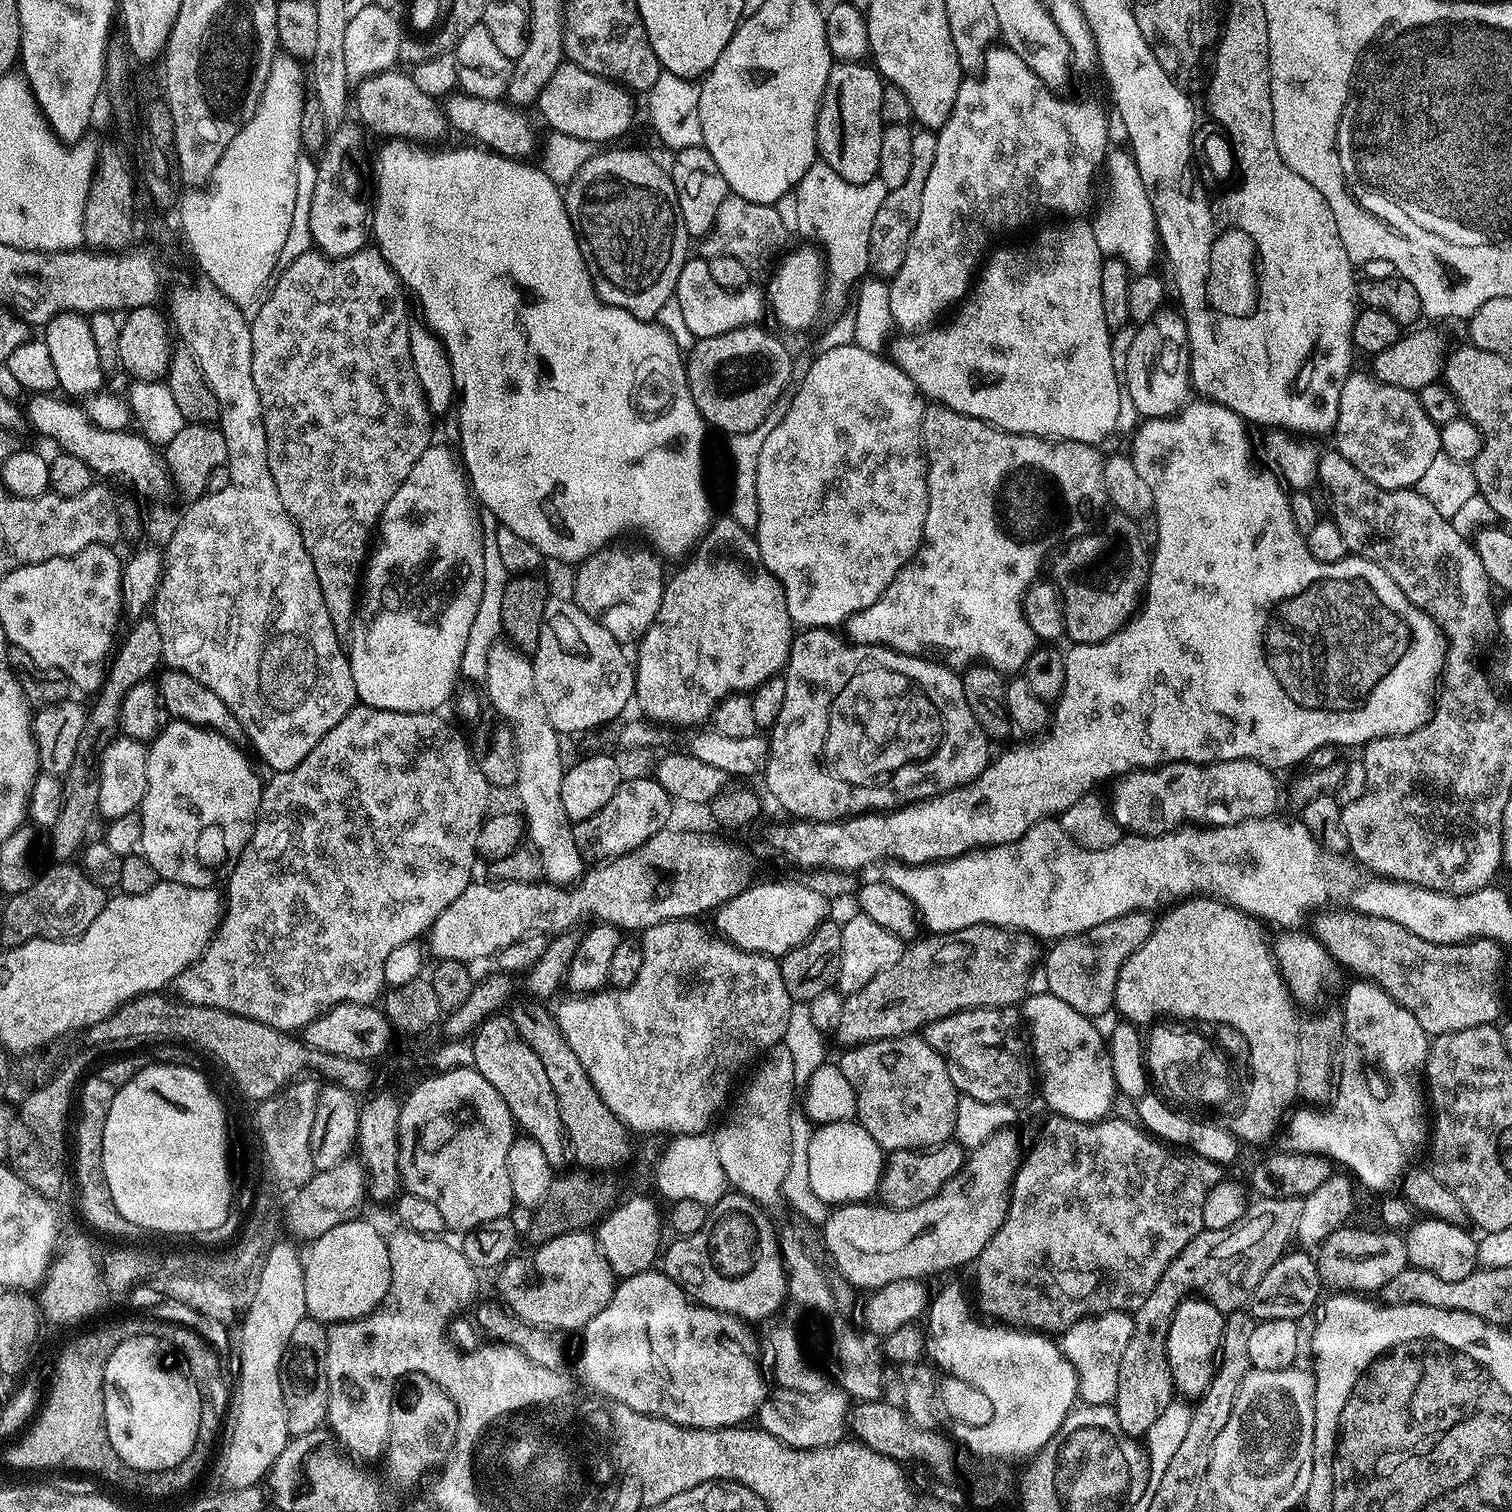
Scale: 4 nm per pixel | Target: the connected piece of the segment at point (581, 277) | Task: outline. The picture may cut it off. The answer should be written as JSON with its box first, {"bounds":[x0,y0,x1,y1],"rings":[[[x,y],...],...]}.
{"bounds":[370,138,714,566],"rings":[[[388,138],[383,142],[372,164],[376,197],[370,200],[370,236],[376,239],[376,251],[392,268],[401,285],[416,295],[425,322],[448,352],[456,383],[458,412],[460,408],[458,452],[475,499],[481,505],[484,503],[503,527],[538,546],[541,557],[565,560],[571,566],[579,565],[599,548],[609,545],[623,528],[641,528],[666,548],[695,549],[711,527],[714,513],[704,485],[706,421],[690,394],[682,350],[659,323],[634,318],[634,314],[603,304],[597,298],[558,185],[539,167],[531,168],[528,162],[500,156],[480,146],[440,148],[435,152],[432,146],[421,146],[409,139]]]}

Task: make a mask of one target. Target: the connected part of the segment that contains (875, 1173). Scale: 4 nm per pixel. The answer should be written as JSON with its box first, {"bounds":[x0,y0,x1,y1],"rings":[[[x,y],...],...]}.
{"bounds":[810,1120,886,1206],"rings":[[[856,1120],[821,1124],[810,1138],[810,1186],[829,1206],[868,1202],[877,1195],[886,1172],[886,1153]]]}

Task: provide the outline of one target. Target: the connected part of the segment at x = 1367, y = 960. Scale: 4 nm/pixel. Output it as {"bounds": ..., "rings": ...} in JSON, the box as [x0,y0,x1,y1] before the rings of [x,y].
{"bounds":[1316,913,1505,1038],"rings":[[[1359,913],[1347,914],[1348,916],[1336,916],[1330,920],[1322,921],[1318,930],[1316,930],[1318,939],[1323,944],[1324,949],[1332,955],[1333,961],[1337,965],[1340,964],[1350,971],[1356,972],[1357,977],[1365,978],[1380,985],[1386,990],[1386,994],[1390,994],[1390,998],[1394,998],[1394,1002],[1401,1004],[1406,1010],[1410,1010],[1410,1014],[1414,1014],[1414,1018],[1418,1018],[1418,1026],[1422,1026],[1422,1030],[1428,1033],[1429,1037],[1435,1038],[1445,1036],[1451,1032],[1458,1030],[1466,1030],[1474,1026],[1482,1026],[1483,1024],[1495,1025],[1501,1019],[1500,1016],[1500,975],[1504,972],[1504,952],[1505,949],[1497,944],[1494,940],[1464,940],[1461,944],[1435,944],[1434,942],[1426,942],[1422,938],[1412,936],[1410,930],[1406,930],[1402,926],[1398,926],[1396,922],[1390,922],[1386,919],[1378,919],[1376,916],[1362,916]]]}

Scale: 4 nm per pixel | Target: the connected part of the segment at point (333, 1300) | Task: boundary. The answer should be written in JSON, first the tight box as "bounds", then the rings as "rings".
{"bounds":[305,1218,392,1323],"rings":[[[350,1218],[318,1236],[305,1259],[308,1316],[320,1323],[347,1323],[371,1315],[388,1296],[392,1262],[387,1239],[372,1224]]]}

